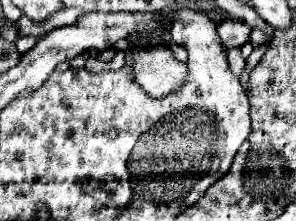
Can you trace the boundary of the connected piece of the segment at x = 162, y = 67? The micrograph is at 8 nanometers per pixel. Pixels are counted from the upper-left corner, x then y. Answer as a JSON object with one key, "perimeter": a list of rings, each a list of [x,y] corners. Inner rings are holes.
{"perimeter":[[[116,42],[112,50],[132,50],[132,70],[136,82],[152,98],[164,98],[166,94],[180,90],[186,80],[186,62],[178,62],[168,44],[156,44],[150,50],[140,50],[132,42]]]}

